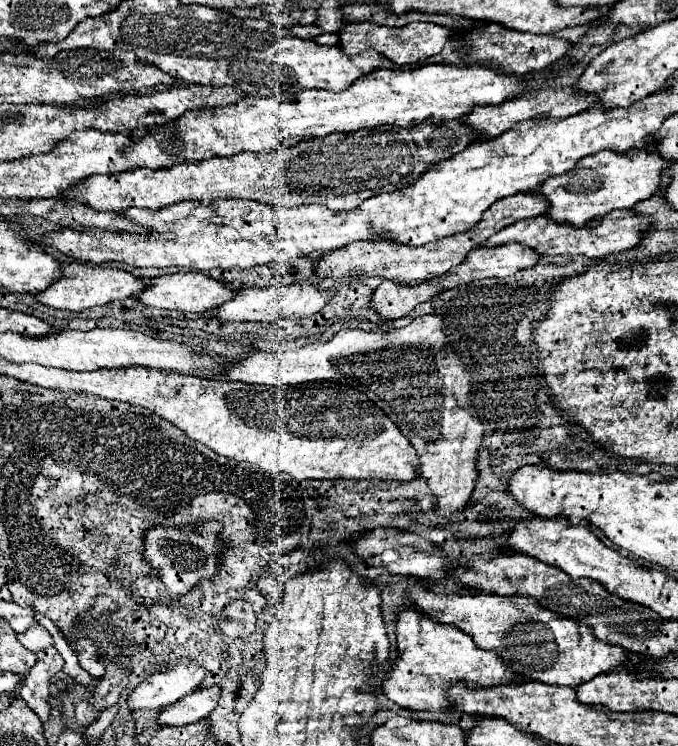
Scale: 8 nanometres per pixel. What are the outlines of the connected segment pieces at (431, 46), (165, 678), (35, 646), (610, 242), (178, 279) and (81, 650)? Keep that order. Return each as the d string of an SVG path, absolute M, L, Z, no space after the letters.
M411 22L403 28L389 28L389 26L375 26L375 24L345 24L339 38L345 54L361 54L369 48L385 54L389 60L393 60L395 64L403 66L403 64L415 64L419 60L425 60L437 52L441 52L441 48L445 46L445 42L449 40L451 30L437 26L437 24L429 24L429 22Z
M181 658L175 668L145 678L127 698L129 710L165 710L179 698L195 692L205 670L195 662Z
M39 624L33 626L33 628L29 628L25 634L19 634L19 640L21 640L21 644L25 648L35 650L35 652L53 644L53 638L49 636L49 632L43 626L39 626Z
M613 210L605 214L605 218L587 222L583 228L575 226L557 226L545 216L535 216L529 220L519 220L515 224L505 226L485 246L501 246L505 242L519 242L523 246L529 246L539 256L589 256L589 258L605 258L609 254L617 254L623 250L629 250L639 244L641 234L649 228L649 218L635 214L631 210Z
M177 272L177 274L165 274L165 276L155 276L149 280L149 286L139 292L135 298L143 306L151 308L161 308L161 310L179 310L179 312L197 312L203 314L207 310L219 308L227 300L235 296L235 290L225 286L223 282L217 282L201 272Z
M81 638L77 642L71 642L71 646L79 654L79 662L81 662L81 666L85 670L89 670L91 678L95 678L95 680L101 678L103 672L105 672L105 668L99 664L99 652L93 646L93 642L89 638Z

